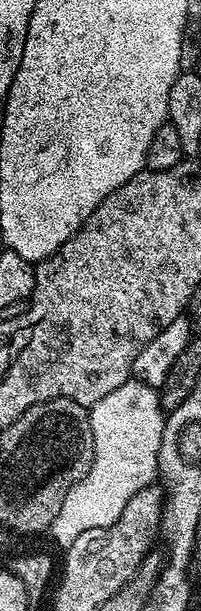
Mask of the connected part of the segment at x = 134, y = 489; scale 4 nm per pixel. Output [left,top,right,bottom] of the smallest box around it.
[50,378,166,549]

